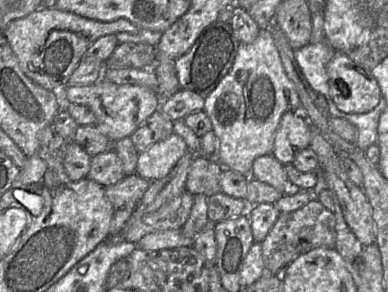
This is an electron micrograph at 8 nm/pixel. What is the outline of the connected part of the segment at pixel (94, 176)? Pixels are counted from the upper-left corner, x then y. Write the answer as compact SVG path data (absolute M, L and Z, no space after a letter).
M114 148L92 157L87 178L107 187L118 183L125 176L122 161Z

